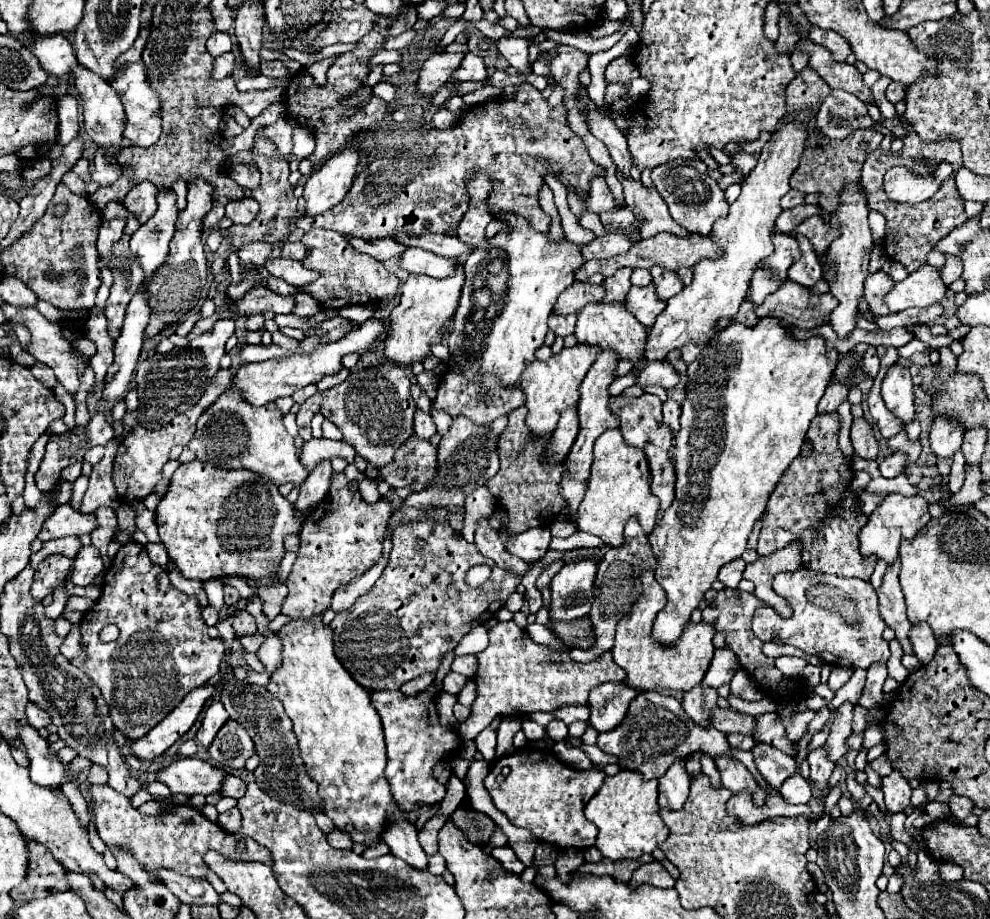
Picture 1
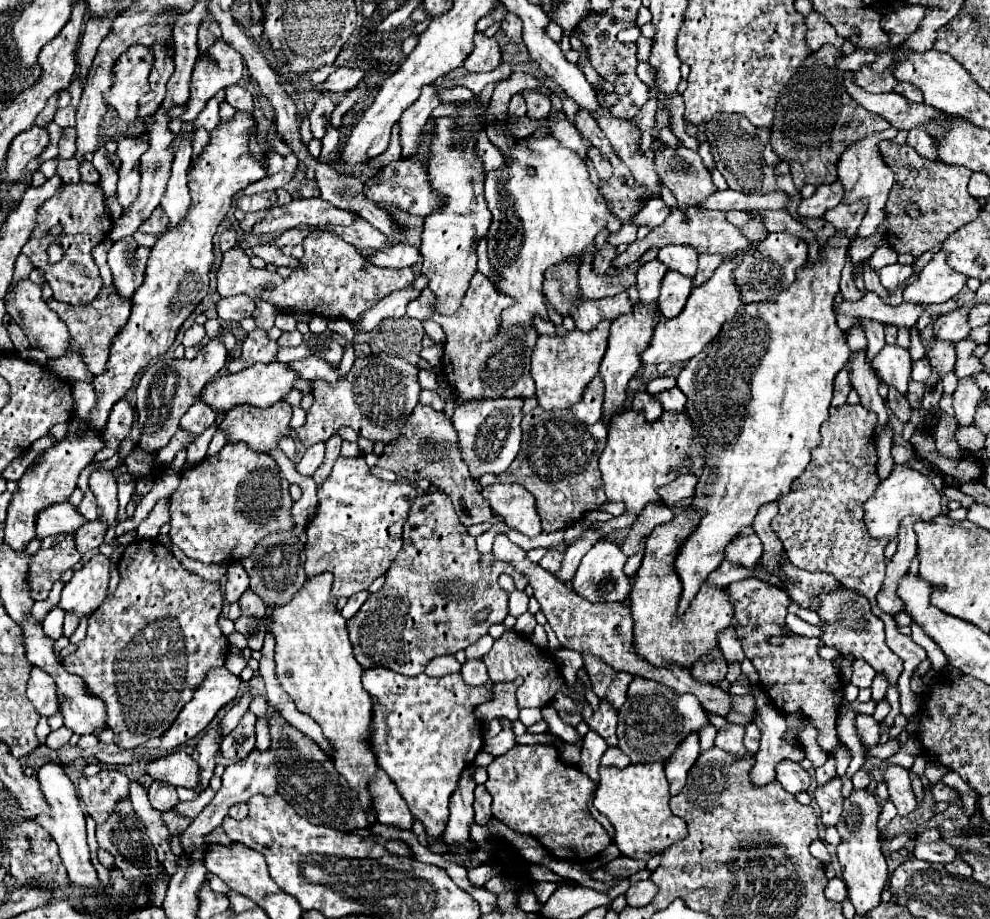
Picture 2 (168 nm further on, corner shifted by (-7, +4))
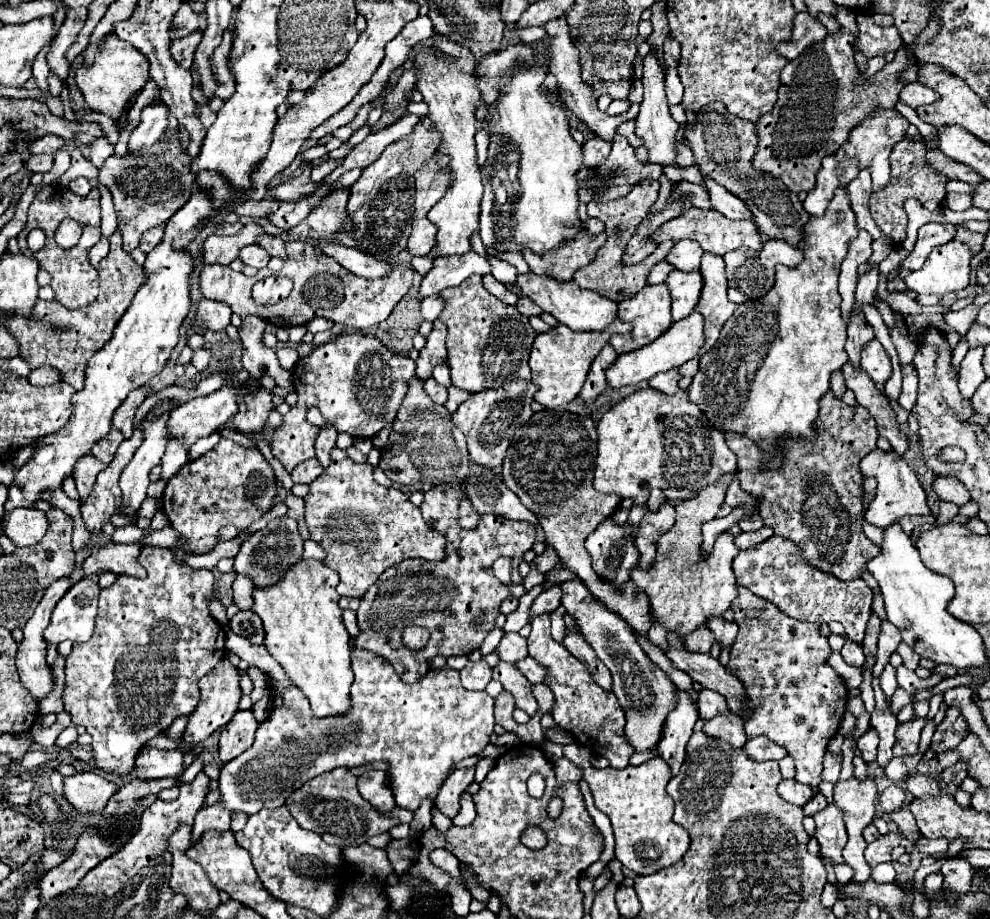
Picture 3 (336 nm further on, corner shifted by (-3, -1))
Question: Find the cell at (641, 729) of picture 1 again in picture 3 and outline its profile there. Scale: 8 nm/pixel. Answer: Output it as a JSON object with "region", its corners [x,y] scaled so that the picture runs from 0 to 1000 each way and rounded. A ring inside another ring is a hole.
{"region":[[[573,631],[569,633],[569,662],[579,668],[587,681],[587,688],[591,690],[591,696],[597,701],[601,712],[611,720],[611,725],[617,729],[619,736],[619,755],[623,757],[629,775],[631,775],[631,801],[633,807],[639,812],[641,818],[658,816],[666,810],[666,803],[670,799],[670,788],[686,764],[686,751],[678,742],[678,738],[660,723],[654,712],[643,701],[637,683],[633,677],[629,677],[623,668],[613,664],[605,653],[599,651],[599,646],[593,642],[593,638],[587,631]]]}

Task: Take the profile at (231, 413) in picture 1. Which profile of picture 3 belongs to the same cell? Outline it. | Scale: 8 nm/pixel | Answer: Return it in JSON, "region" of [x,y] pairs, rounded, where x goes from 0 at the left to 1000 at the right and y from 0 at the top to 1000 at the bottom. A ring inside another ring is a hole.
{"region":[[[262,424],[256,431],[241,437],[241,448],[235,455],[235,461],[245,472],[258,472],[268,466],[272,450],[278,446],[274,437],[274,427]]]}

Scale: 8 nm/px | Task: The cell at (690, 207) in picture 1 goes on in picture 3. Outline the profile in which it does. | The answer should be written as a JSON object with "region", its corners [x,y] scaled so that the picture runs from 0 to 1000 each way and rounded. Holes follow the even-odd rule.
{"region":[[[658,52],[658,57],[649,65],[647,89],[652,94],[652,107],[647,111],[647,122],[643,126],[641,144],[643,144],[643,148],[649,150],[654,163],[656,163],[656,176],[668,178],[668,181],[684,181],[682,172],[684,172],[684,141],[686,141],[686,135],[676,124],[676,111],[674,111],[674,104],[672,104],[672,74],[670,74],[668,65],[664,63],[662,52]]]}

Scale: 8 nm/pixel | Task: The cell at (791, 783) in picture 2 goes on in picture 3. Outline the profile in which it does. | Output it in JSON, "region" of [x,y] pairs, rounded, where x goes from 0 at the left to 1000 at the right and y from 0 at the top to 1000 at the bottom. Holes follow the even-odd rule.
{"region":[[[789,849],[785,855],[785,862],[791,871],[803,877],[813,877],[815,871],[821,866],[821,857],[815,853],[807,853],[805,849]]]}

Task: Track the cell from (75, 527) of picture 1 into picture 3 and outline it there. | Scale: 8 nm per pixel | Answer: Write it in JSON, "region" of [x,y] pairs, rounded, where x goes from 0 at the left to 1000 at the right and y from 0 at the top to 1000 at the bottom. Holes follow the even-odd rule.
{"region":[[[19,553],[3,561],[1,566],[3,579],[17,592],[17,594],[33,594],[37,592],[49,575],[45,557],[37,553]]]}

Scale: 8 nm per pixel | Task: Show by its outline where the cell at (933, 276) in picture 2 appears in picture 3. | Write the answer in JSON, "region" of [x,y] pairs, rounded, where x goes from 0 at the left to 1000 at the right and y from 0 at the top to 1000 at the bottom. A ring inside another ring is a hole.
{"region":[[[961,261],[957,268],[944,270],[930,294],[914,300],[918,316],[926,320],[955,322],[979,311],[981,274],[973,263]]]}

